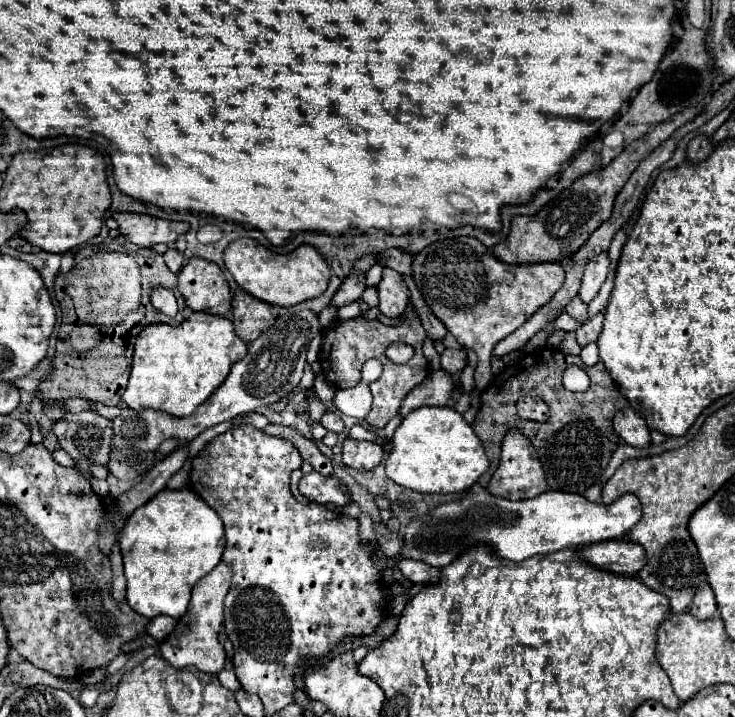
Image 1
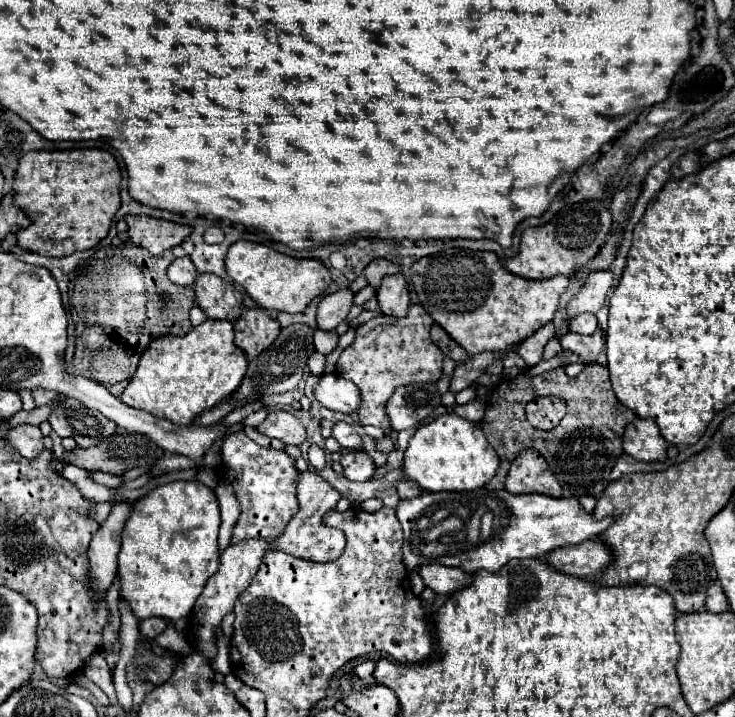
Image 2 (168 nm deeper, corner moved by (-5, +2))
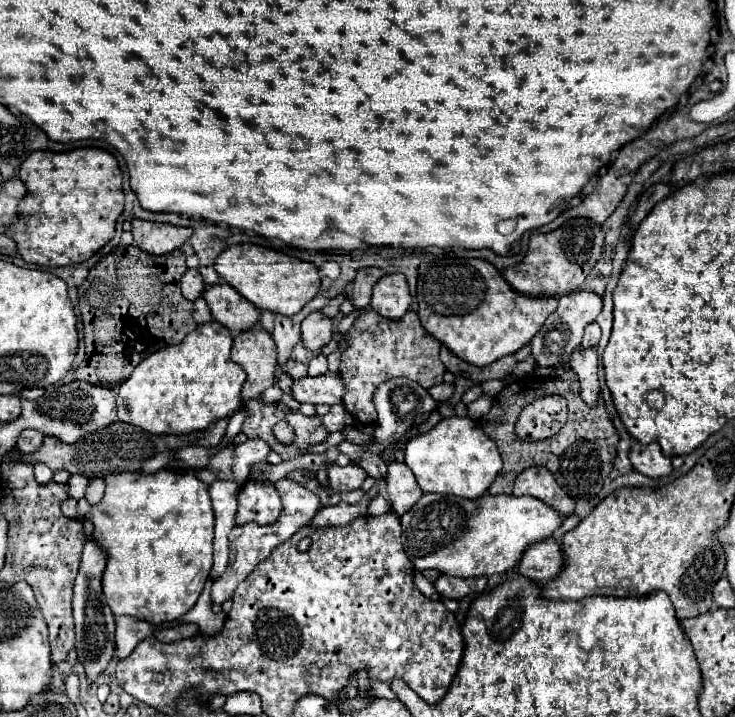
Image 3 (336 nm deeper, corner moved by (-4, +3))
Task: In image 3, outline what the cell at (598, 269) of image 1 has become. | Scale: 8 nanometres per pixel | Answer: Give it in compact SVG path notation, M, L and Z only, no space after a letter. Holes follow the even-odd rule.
M573 292L573 294L561 296L559 308L555 312L557 316L549 316L541 326L541 330L535 334L535 338L531 340L531 356L535 360L535 366L547 368L547 366L561 364L563 358L569 356L581 344L585 326L595 322L599 312L601 312L601 298L593 292Z

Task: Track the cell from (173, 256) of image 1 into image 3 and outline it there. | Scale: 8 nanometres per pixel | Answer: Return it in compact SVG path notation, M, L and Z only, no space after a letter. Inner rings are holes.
M189 268L189 270L187 270L187 274L185 274L183 280L181 280L181 292L183 292L183 296L185 296L187 300L191 300L191 302L195 302L197 298L203 296L205 284L203 284L203 278L199 276L199 270L197 270L197 268Z

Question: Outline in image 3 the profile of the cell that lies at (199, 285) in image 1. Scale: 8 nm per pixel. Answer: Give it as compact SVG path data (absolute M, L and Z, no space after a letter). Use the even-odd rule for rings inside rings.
M215 284L207 288L203 298L207 300L213 318L229 330L251 330L261 318L261 310L247 302L243 296L239 296L229 284Z

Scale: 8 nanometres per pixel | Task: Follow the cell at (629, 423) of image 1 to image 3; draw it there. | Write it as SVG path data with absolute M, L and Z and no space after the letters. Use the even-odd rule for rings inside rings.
M633 442L631 452L629 452L629 460L637 472L641 472L643 476L649 476L653 480L669 476L673 472L671 458L663 456L659 444L643 446L639 442Z

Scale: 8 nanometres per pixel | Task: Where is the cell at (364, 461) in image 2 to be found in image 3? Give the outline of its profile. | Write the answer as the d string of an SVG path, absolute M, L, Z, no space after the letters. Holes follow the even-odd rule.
M333 464L333 466L327 470L327 476L329 476L329 486L331 486L335 492L357 490L357 488L361 488L363 480L367 478L367 474L363 472L363 468L361 468L361 466L353 466L353 464L347 464L347 466L337 466L337 464Z

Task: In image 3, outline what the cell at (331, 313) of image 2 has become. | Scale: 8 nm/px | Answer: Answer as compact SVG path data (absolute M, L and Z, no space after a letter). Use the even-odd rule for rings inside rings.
M313 312L301 324L303 346L311 352L321 350L331 340L331 334L333 334L333 322L331 322L331 318L323 316L321 312Z

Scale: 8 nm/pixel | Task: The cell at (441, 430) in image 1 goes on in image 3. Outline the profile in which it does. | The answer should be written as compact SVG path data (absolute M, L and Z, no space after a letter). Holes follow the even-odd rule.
M445 418L427 434L419 434L405 446L405 464L417 478L423 492L453 494L475 500L487 492L501 472L501 456L495 442L485 436L473 418Z

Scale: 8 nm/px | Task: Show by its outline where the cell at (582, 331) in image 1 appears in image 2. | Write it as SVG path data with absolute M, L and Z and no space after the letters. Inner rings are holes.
M600 327L592 335L580 335L570 331L560 339L560 343L562 347L578 353L580 361L594 363L594 359L604 351L604 333Z

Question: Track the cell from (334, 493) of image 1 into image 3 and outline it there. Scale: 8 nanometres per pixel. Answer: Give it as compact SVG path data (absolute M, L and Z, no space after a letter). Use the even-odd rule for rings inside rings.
M279 480L275 484L275 490L277 494L281 496L281 502L283 502L283 510L281 510L281 516L277 518L277 522L269 524L269 526L259 526L255 522L247 522L243 526L233 526L231 532L229 532L229 566L225 570L225 574L213 584L211 588L211 598L215 604L223 604L225 600L229 600L235 592L235 588L257 568L257 564L261 564L275 546L283 544L285 540L289 540L301 526L305 526L313 516L315 512L319 510L319 498L309 492L307 488L303 488L301 484L293 482L293 480Z

